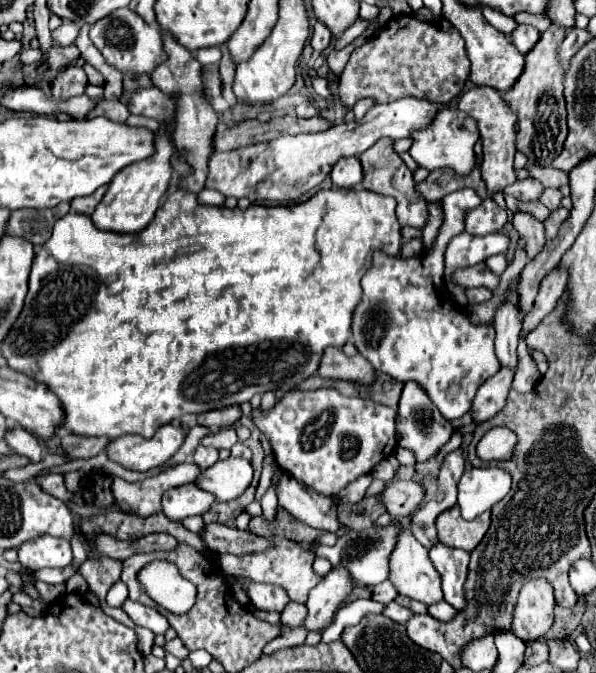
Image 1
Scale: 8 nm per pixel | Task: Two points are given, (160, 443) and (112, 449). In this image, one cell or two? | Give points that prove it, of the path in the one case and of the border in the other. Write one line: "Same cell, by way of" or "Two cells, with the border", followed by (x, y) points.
Same cell, by way of (135, 457)

